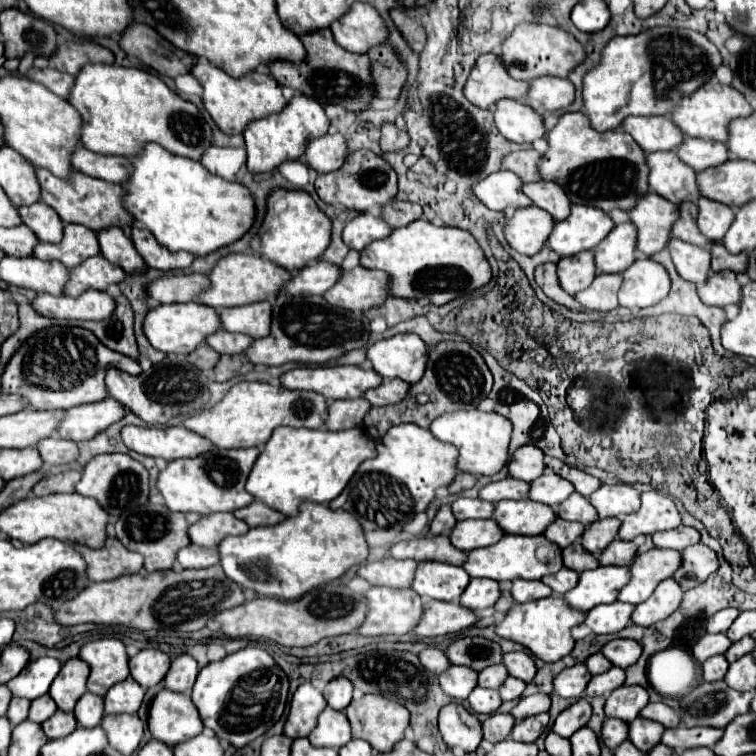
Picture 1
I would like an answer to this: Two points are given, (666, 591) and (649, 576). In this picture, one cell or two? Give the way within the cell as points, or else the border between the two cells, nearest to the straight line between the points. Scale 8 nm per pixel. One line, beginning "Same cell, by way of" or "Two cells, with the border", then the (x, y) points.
Two cells, with the border (636, 605), (648, 600), (661, 582), (674, 577)

